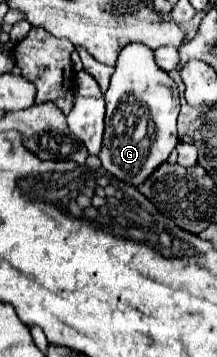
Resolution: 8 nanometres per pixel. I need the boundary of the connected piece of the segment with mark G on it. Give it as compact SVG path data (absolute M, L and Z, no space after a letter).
M139 43L123 47L119 53L115 73L111 75L111 85L105 93L107 113L105 113L105 133L99 151L101 167L121 179L139 187L145 183L155 167L167 161L177 139L177 113L179 113L179 91L175 81L155 67L153 51Z

